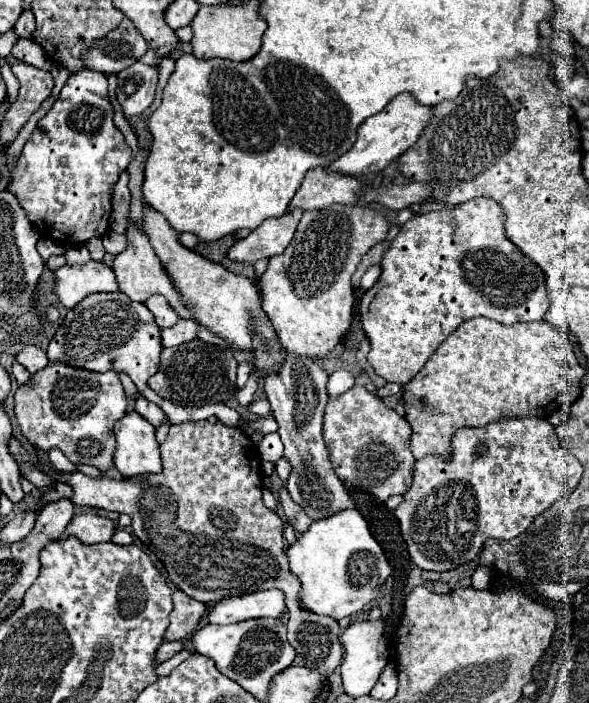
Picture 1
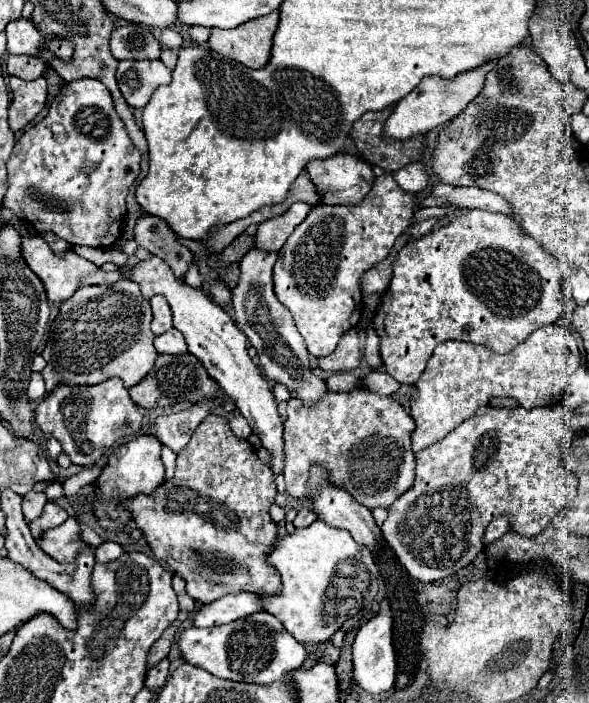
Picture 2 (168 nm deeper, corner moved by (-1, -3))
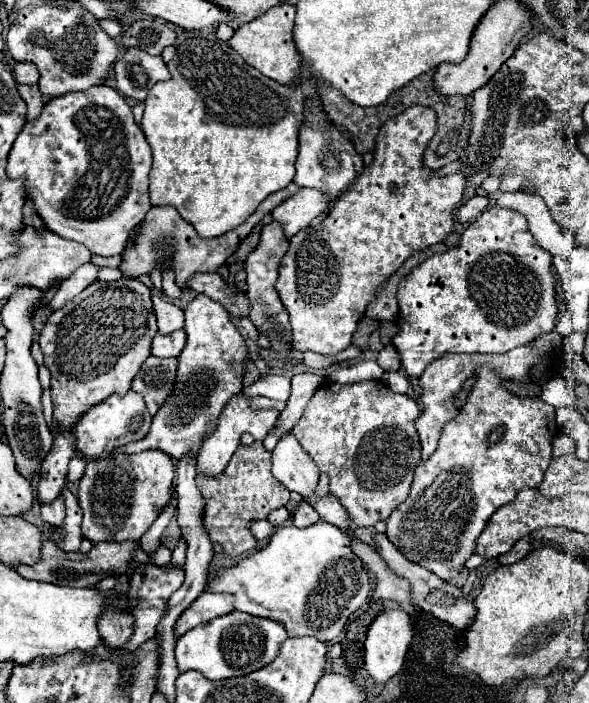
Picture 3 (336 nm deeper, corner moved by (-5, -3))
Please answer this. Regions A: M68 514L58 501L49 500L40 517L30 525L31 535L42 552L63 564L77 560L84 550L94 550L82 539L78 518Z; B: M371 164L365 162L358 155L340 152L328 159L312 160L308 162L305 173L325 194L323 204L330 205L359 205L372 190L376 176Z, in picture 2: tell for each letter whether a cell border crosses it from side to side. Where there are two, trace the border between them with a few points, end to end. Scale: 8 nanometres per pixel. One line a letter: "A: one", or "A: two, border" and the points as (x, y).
A: two, border (69, 516), (58, 526), (48, 528), (36, 539)
B: one

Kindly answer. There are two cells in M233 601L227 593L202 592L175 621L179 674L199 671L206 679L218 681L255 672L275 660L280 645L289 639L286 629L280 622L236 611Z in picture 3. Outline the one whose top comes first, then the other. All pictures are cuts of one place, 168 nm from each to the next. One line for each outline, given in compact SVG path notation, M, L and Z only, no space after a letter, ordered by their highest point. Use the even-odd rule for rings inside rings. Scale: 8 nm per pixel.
M202 592L175 621L175 637L180 638L193 627L235 611L233 601L233 596L227 593Z
M235 610L193 627L177 638L176 666L179 674L191 670L199 671L212 681L246 675L271 664L279 652L280 645L288 639L288 632L280 622Z

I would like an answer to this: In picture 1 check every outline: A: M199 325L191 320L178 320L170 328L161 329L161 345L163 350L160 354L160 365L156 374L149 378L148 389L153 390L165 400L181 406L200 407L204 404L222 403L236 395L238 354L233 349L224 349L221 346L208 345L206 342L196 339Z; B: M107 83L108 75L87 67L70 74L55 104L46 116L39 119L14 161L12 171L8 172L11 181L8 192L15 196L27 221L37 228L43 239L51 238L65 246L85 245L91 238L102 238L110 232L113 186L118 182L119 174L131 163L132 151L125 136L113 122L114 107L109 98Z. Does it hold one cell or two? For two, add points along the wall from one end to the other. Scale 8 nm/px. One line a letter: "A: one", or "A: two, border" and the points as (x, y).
A: two, border (195, 339), (178, 346), (164, 347)
B: one

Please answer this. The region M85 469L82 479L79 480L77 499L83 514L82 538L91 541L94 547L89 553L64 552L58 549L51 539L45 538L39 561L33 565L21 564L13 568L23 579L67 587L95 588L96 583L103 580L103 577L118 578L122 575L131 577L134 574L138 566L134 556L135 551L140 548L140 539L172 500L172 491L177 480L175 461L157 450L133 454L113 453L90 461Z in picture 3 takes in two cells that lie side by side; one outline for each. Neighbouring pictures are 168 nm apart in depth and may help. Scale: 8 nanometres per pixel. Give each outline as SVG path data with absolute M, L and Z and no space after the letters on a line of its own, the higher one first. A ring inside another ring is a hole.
M147 450L133 454L113 453L97 458L86 465L86 470L78 486L78 503L82 509L82 538L93 544L101 542L120 543L131 540L139 541L153 525L156 518L172 500L172 491L177 480L175 461L162 451Z
M45 538L39 554L39 561L33 565L18 565L13 569L23 579L40 581L77 588L95 588L96 583L103 580L103 577L118 578L122 575L131 577L134 574L138 563L135 561L135 551L140 548L139 541L126 540L120 543L101 542L94 544L89 553L64 552L56 547L51 539Z

